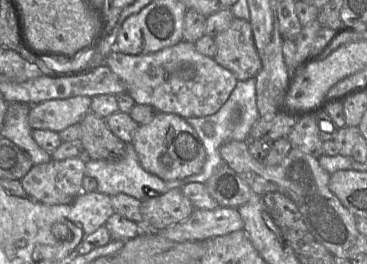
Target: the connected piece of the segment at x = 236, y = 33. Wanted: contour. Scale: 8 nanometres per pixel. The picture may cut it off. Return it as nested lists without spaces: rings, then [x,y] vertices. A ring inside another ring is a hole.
[[[234,18],[231,25],[215,38],[214,60],[231,71],[238,81],[255,78],[262,67],[249,21]]]

